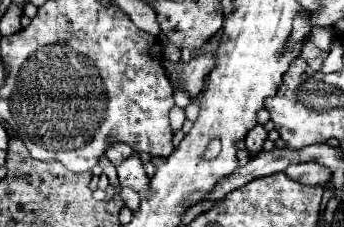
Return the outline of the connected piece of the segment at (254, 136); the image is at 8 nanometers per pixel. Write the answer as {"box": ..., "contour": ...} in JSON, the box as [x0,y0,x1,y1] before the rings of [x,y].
{"box":[245,125,267,155],"contour":[[[255,125],[255,127],[247,133],[247,137],[245,137],[247,151],[249,151],[251,155],[259,153],[259,151],[263,149],[263,141],[265,141],[265,139],[267,139],[267,131],[263,129],[263,125]]]}

